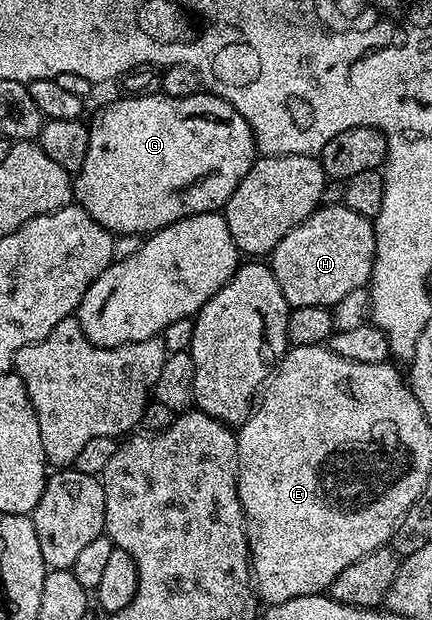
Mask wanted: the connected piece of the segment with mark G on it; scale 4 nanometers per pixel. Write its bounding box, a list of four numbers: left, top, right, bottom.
[73,91,259,235]

